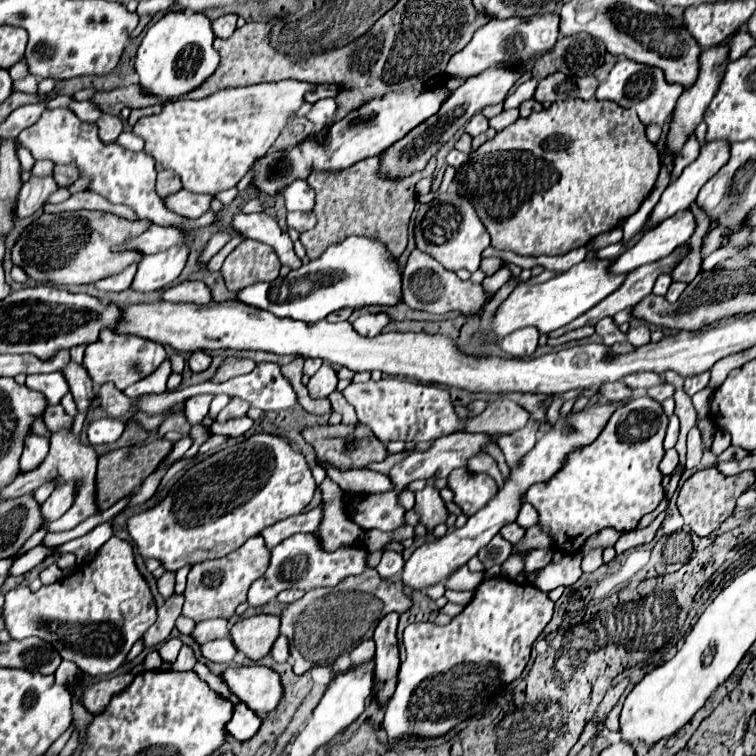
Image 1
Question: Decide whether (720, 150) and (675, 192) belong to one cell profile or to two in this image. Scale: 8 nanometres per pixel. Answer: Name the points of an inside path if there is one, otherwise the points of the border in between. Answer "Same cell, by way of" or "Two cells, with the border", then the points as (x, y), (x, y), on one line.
Same cell, by way of (716, 163)

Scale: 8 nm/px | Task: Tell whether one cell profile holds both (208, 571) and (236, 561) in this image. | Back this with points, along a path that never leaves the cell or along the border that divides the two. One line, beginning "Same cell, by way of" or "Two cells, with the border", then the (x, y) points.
Same cell, by way of (222, 565)

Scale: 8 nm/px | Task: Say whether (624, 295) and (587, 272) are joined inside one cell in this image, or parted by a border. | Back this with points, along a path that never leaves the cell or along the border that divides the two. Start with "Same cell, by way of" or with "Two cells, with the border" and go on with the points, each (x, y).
Two cells, with the border (592, 308), (598, 306), (601, 300), (606, 299), (607, 296), (611, 295), (611, 292), (619, 288), (624, 282), (626, 275)

